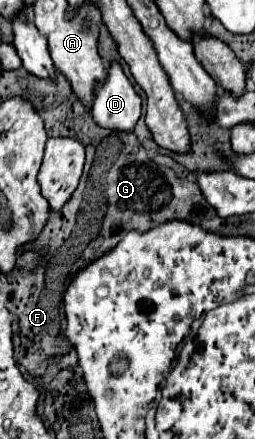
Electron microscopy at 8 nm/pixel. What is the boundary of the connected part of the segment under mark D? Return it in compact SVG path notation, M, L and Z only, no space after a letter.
M111 63L105 83L97 83L91 115L97 125L109 131L131 133L135 129L141 117L141 97L119 63Z

